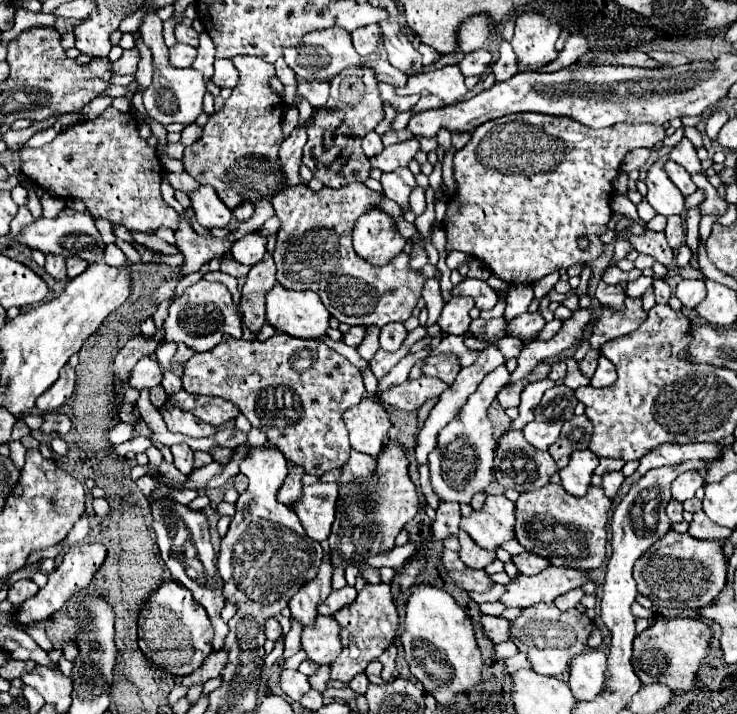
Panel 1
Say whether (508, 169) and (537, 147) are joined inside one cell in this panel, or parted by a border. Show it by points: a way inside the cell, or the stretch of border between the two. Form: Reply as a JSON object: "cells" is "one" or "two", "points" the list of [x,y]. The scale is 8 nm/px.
{"cells":"one","points":[[524,159]]}

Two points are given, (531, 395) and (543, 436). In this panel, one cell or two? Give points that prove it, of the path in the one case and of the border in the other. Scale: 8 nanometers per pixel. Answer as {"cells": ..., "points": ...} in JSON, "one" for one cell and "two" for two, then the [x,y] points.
{"cells":"two","points":[[523,430],[530,422],[533,422],[534,410],[540,403],[544,392],[555,385]]}

